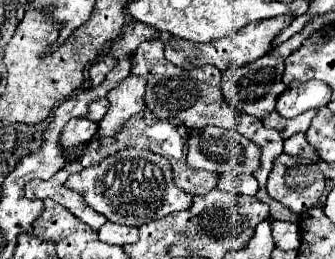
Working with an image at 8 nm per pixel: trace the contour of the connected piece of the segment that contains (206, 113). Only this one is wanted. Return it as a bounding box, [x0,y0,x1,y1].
[132,40,298,222]

